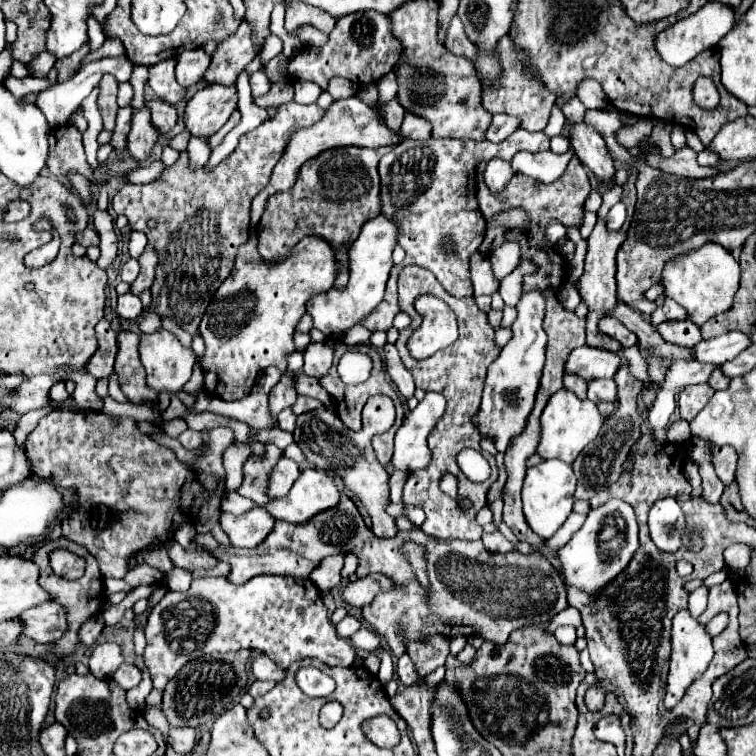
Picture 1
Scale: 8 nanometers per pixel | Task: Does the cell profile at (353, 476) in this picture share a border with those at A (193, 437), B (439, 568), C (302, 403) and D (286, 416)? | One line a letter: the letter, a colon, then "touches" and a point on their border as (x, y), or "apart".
A: apart
B: touches (380, 537)
C: touches (308, 410)
D: touches (295, 423)

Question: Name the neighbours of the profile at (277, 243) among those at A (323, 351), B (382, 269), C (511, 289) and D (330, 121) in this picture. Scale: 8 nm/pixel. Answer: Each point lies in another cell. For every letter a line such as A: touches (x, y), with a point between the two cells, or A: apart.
A: apart
B: touches (362, 226)
C: apart
D: touches (309, 160)

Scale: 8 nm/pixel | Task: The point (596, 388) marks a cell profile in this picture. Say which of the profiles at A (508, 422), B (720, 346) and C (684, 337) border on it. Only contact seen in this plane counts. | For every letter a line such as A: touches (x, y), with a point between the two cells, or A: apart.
A: apart
B: apart
C: apart

